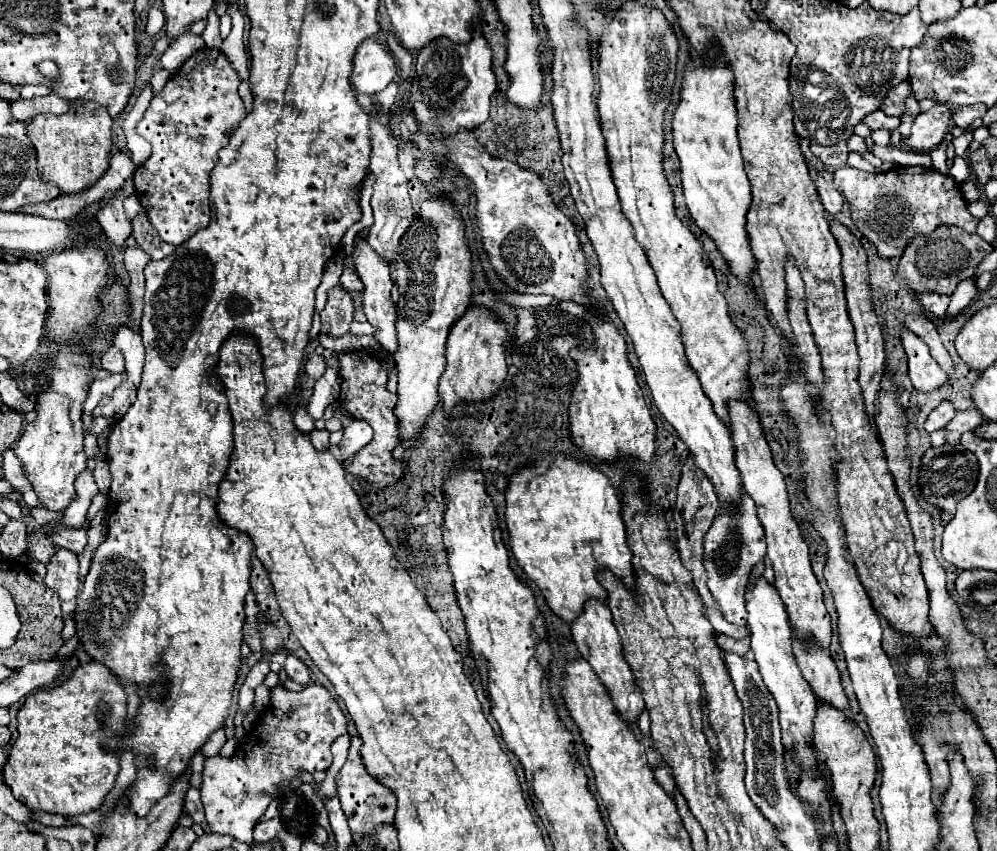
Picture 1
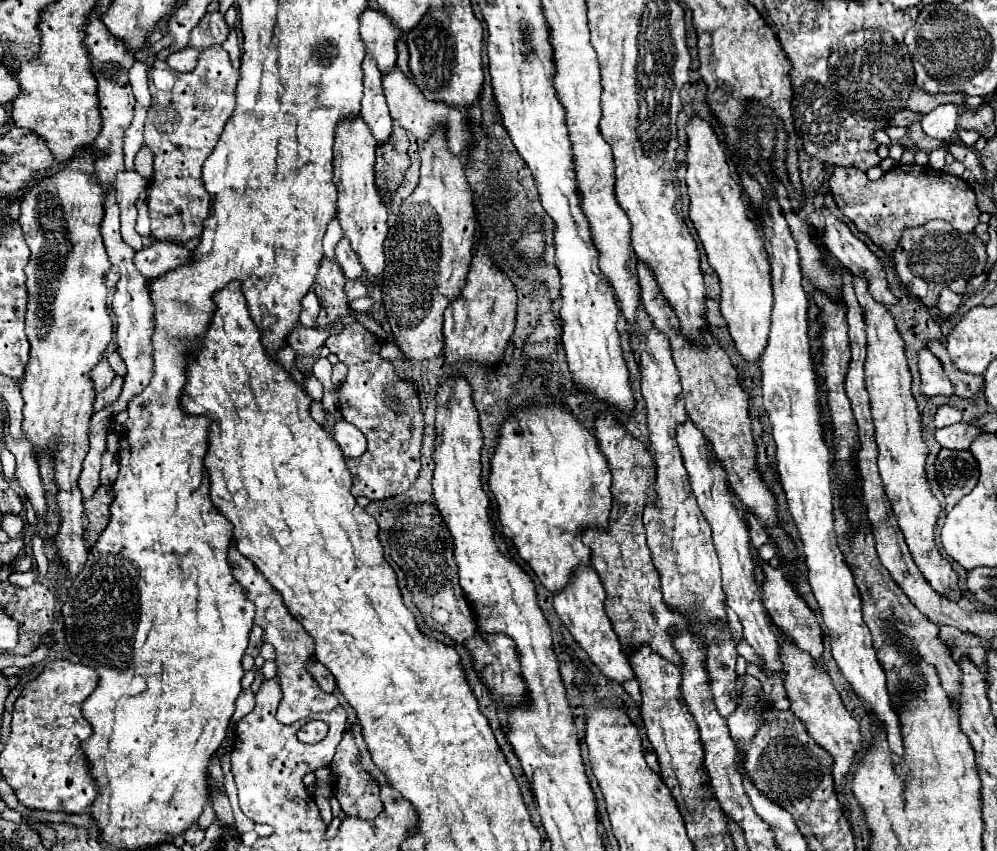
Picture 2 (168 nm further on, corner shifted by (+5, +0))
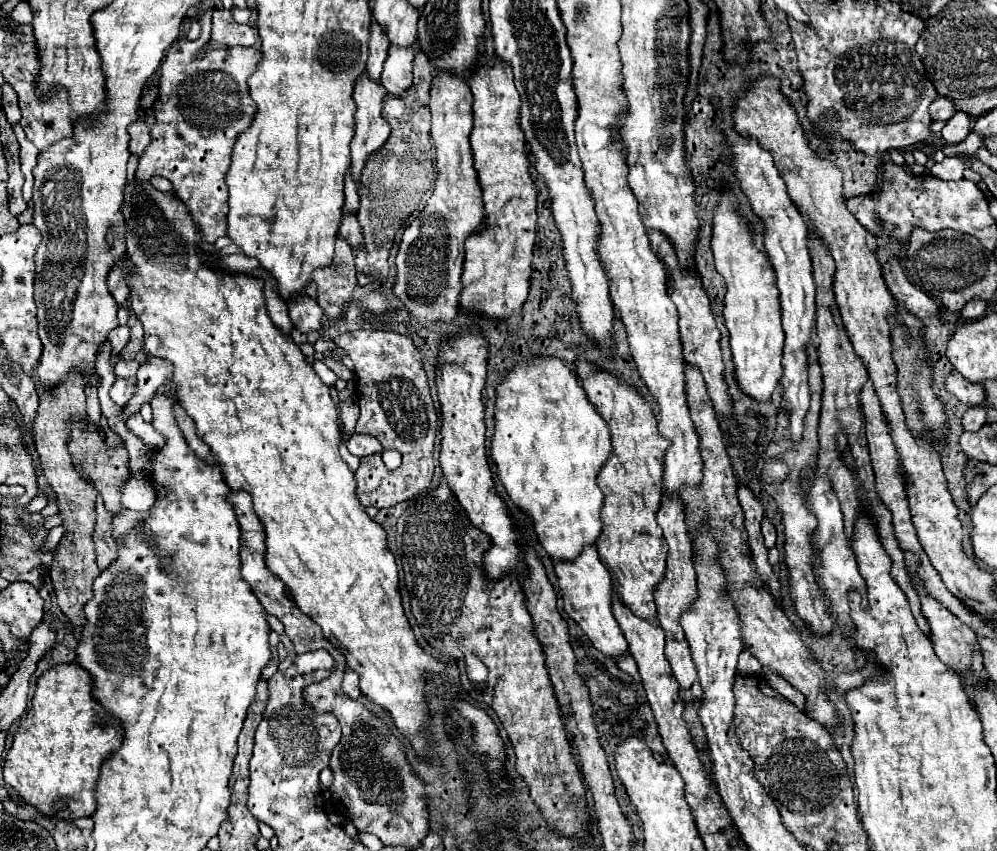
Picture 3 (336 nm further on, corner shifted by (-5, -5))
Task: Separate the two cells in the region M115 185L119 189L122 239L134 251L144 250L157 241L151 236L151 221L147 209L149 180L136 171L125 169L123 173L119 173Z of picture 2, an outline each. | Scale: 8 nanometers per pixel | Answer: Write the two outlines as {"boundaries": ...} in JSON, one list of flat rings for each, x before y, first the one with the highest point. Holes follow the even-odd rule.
{"boundaries":[[[125,169,119,173,115,185,119,189,118,201,121,213,121,235,124,243,134,251,144,250,157,240,152,236,141,236,135,229,137,224,136,201,143,192,147,191,149,180,136,171]],[[147,191,143,192,137,199,137,224,135,229,141,236,151,236,151,221,147,209]]]}

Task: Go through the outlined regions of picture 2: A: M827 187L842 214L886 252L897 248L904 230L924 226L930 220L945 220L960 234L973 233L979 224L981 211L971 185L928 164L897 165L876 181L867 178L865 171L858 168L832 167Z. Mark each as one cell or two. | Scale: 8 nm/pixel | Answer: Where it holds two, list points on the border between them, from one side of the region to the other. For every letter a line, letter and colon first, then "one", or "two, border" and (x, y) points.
A: one

